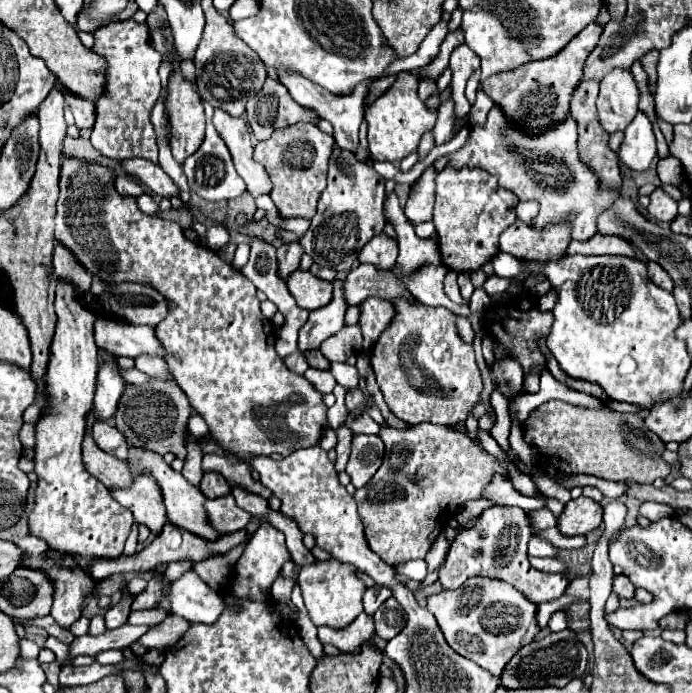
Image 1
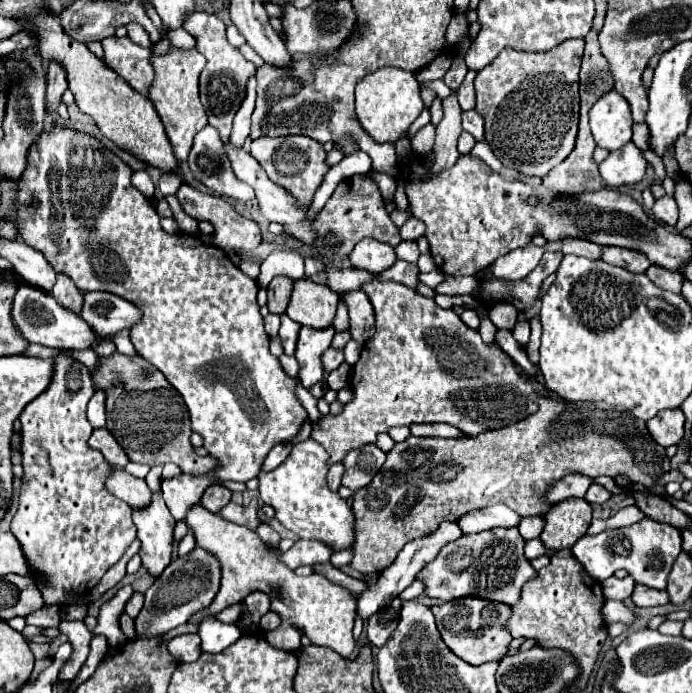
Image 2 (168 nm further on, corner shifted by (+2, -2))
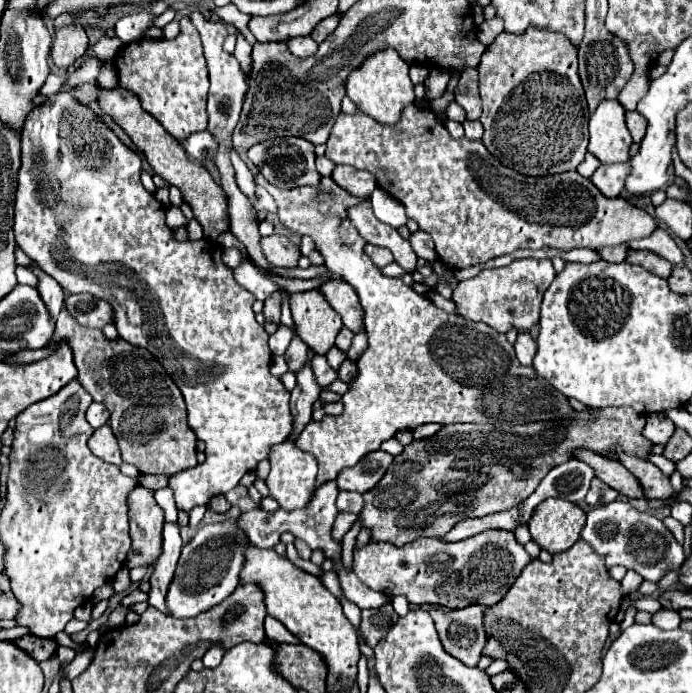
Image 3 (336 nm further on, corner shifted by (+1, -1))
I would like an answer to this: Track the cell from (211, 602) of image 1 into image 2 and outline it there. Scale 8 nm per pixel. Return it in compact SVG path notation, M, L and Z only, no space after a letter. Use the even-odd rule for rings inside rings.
M214 617L202 619L198 635L202 637L202 651L204 653L220 653L228 645L236 643L240 637L240 629L236 625L224 625Z

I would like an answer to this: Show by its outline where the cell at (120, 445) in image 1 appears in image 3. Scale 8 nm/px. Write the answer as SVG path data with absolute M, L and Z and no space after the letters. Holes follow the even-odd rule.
M101 426L93 432L93 436L89 438L89 448L95 456L99 456L105 462L111 462L115 466L121 466L121 452L117 446L117 438L113 436L109 426Z

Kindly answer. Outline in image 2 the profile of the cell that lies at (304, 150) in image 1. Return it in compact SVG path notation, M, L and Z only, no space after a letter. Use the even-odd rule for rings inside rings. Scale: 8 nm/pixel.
M260 137L252 141L250 153L274 183L286 187L302 205L308 205L312 201L316 189L324 179L324 173L328 171L328 165L324 165L324 147L310 137Z

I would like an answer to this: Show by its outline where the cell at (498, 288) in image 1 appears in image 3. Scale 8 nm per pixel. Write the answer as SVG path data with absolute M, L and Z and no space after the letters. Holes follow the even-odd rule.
M619 244L619 246L609 246L609 248L601 248L597 250L601 254L603 260L607 262L623 262L625 260L625 254L627 254L627 246L625 244Z

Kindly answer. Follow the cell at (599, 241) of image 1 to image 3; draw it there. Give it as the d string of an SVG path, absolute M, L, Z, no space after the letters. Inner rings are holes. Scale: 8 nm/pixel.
M629 248L627 262L629 264L639 264L645 270L649 270L649 272L661 276L661 278L667 278L669 272L671 272L671 268L673 268L673 264L669 264L665 258L653 254L649 250L633 250L633 248Z

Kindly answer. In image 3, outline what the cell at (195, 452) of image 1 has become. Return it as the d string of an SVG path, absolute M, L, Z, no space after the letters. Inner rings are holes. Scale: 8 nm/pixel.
M142 475L139 482L146 488L155 491L168 485L168 477L166 475L145 475L143 477Z

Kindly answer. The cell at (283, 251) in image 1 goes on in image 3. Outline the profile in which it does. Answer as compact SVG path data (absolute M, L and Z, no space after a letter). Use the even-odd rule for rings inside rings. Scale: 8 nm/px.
M281 290L265 300L263 314L265 314L267 322L279 322L279 316L281 316Z

